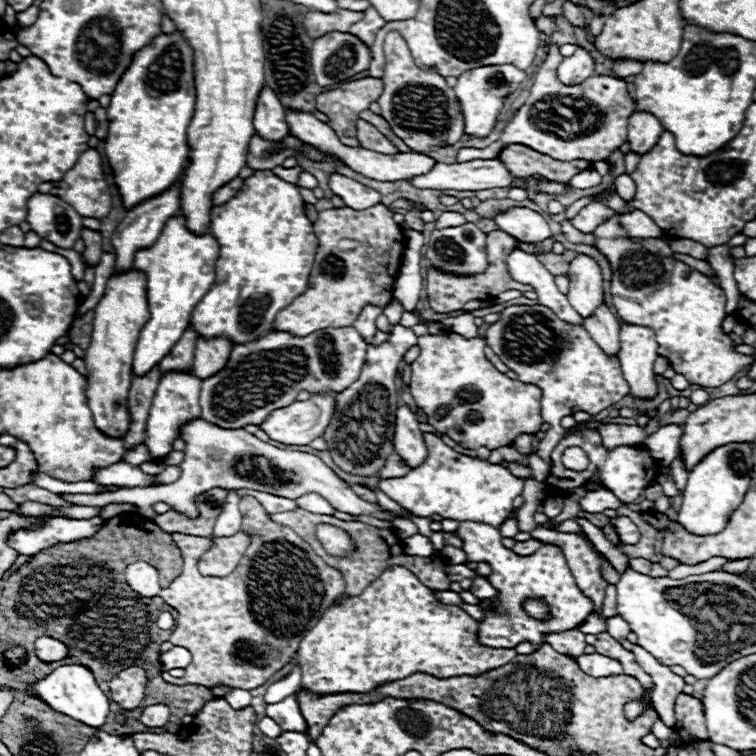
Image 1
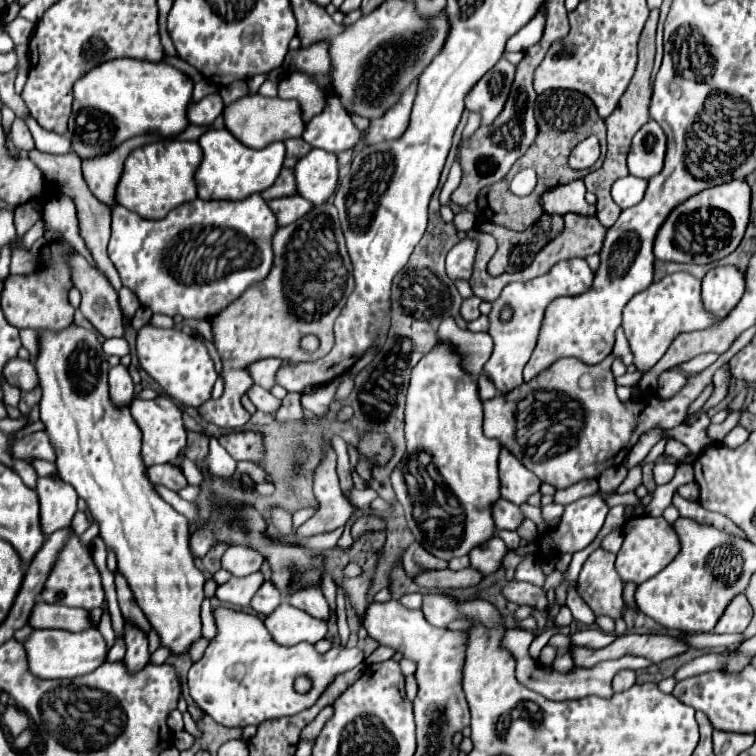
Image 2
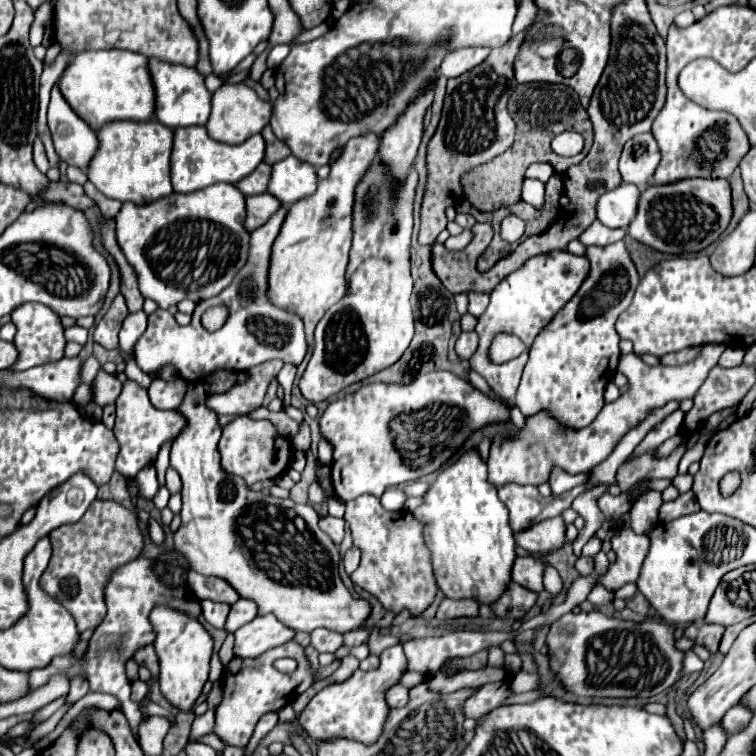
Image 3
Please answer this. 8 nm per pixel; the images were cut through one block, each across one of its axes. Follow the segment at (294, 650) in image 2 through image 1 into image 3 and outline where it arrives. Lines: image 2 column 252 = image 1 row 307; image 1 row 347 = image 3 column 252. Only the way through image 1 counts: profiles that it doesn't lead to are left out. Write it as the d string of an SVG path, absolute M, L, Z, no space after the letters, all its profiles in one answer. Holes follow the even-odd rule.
M296 642L282 644L274 648L272 652L266 652L252 660L242 660L240 656L234 656L230 664L224 668L224 674L220 678L222 686L222 702L216 708L216 728L214 732L226 740L230 746L246 746L252 738L254 726L266 712L278 712L280 708L288 706L296 696L306 692L314 684L314 672L312 664L304 652L304 648ZM278 658L296 658L298 670L294 674L282 674L274 668L274 660Z

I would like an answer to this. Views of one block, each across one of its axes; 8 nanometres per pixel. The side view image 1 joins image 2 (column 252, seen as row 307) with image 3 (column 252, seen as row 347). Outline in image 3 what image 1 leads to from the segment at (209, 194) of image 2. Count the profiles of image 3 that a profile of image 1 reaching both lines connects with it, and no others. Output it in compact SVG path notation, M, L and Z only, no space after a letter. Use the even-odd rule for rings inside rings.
M204 126L198 128L174 128L174 148L172 148L172 186L174 192L194 192L216 182L236 184L238 180L250 176L254 168L264 160L264 138L260 134L252 136L244 144L232 146L216 142L208 136Z

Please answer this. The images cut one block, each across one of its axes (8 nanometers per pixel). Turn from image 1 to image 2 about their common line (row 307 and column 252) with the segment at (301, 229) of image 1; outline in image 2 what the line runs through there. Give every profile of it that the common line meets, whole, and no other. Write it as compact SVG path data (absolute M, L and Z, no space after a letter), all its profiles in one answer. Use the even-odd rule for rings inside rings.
M254 194L242 202L220 202L220 200L200 200L182 204L174 208L162 220L144 220L136 212L116 206L112 210L112 238L108 244L108 254L116 266L120 280L130 288L144 308L168 316L184 316L186 320L210 320L220 314L228 304L246 292L246 288L260 284L274 264L272 236L278 230L276 216L270 212L266 200ZM194 248L194 264L186 258L186 250Z

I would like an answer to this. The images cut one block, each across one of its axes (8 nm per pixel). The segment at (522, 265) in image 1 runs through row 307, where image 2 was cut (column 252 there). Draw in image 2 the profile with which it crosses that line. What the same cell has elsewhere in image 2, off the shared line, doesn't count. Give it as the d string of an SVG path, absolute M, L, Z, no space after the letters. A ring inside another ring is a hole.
M230 546L222 556L222 568L230 570L234 576L248 576L260 570L264 556L250 546Z

